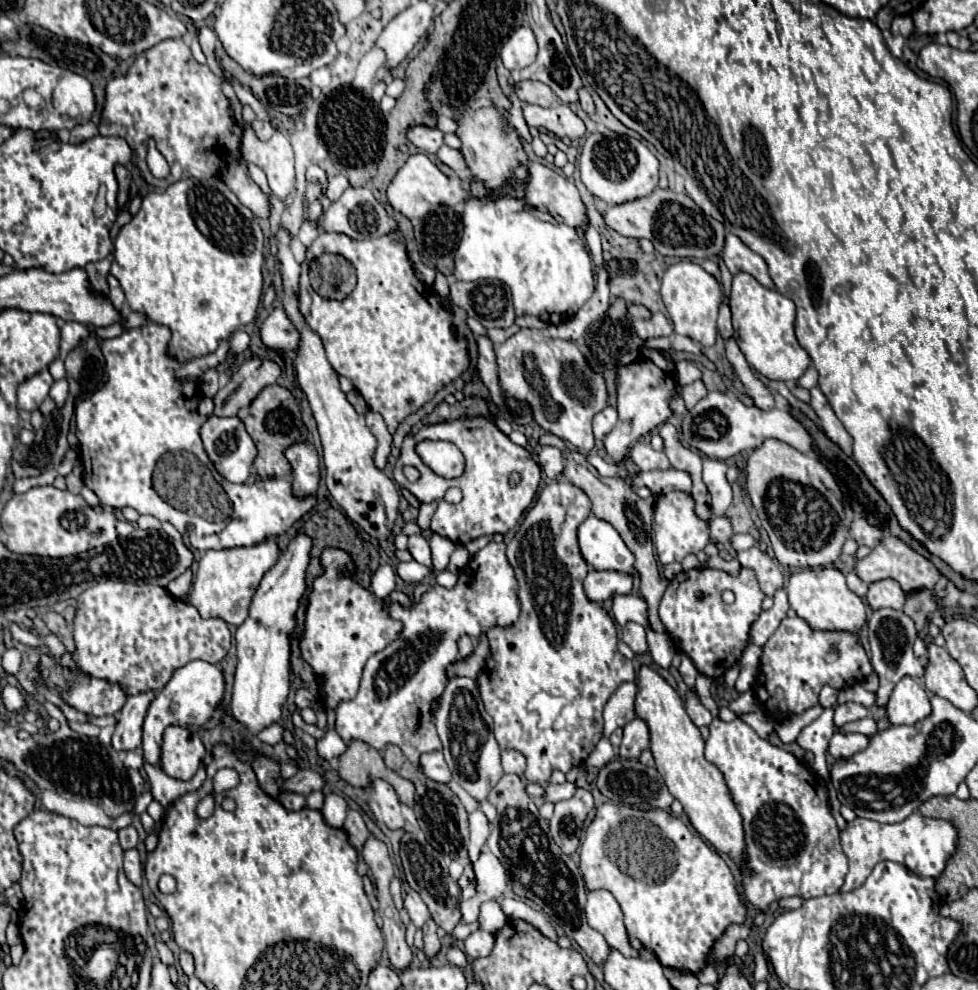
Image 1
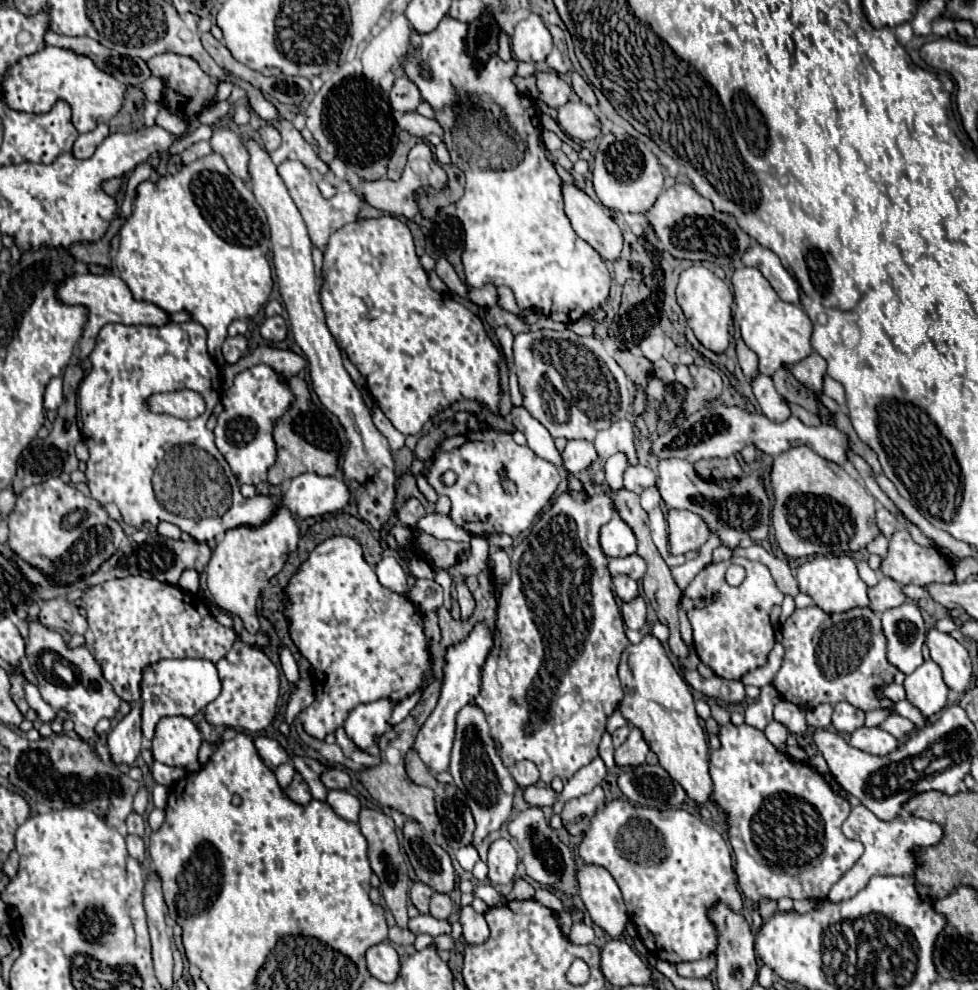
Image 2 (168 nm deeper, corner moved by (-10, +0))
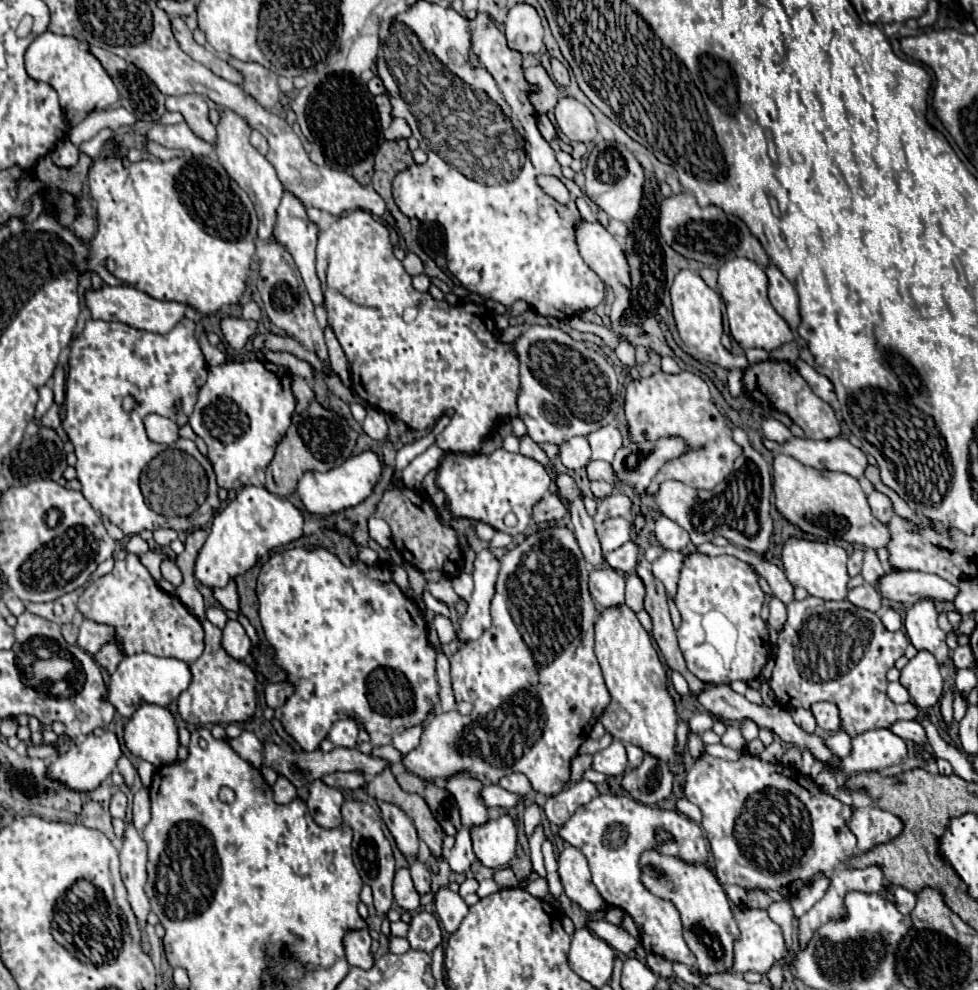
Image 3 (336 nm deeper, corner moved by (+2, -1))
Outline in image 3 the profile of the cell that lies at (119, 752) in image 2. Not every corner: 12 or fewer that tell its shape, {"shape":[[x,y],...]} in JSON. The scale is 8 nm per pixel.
{"shape":[[114,732],[90,734],[48,776],[94,790],[116,770],[122,748]]}

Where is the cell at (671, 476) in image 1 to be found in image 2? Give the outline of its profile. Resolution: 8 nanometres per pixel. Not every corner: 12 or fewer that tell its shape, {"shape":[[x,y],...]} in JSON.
{"shape":[[636,465],[624,471],[624,489],[640,495],[656,485],[648,467]]}

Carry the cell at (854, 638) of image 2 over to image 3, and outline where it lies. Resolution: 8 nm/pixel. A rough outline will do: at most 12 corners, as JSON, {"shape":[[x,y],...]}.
{"shape":[[788,604],[776,702],[838,706],[850,736],[914,720],[886,696],[908,638],[864,608]]}

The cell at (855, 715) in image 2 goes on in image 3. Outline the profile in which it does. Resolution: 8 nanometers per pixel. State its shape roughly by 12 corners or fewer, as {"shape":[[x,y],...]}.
{"shape":[[830,702],[812,708],[816,724],[828,732],[840,730],[840,712]]}

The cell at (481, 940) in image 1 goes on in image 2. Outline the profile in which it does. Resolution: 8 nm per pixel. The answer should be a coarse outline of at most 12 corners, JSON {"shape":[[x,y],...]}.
{"shape":[[460,907],[466,943],[478,945],[490,935],[484,915]]}

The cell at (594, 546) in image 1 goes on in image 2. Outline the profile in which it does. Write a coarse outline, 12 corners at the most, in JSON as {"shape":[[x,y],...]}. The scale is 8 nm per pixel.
{"shape":[[614,515],[600,529],[608,557],[636,553],[634,531]]}

